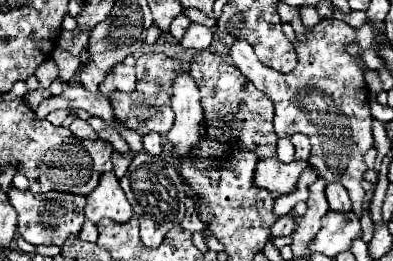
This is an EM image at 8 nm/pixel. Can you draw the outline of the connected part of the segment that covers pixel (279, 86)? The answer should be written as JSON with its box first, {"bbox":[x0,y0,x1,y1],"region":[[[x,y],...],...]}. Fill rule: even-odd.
{"bbox":[229,19,377,215],"region":[[[321,19],[315,27],[305,31],[307,41],[295,41],[299,57],[297,67],[287,75],[265,67],[245,39],[237,39],[229,49],[229,55],[233,65],[245,73],[251,83],[273,99],[273,125],[278,138],[290,137],[293,133],[307,135],[311,141],[311,167],[325,181],[341,183],[353,197],[353,213],[361,215],[365,195],[361,183],[363,173],[367,171],[363,155],[373,147],[371,111],[363,71],[359,71],[357,59],[351,57],[345,47],[349,43],[359,43],[361,49],[377,49],[377,31],[369,23],[361,29],[351,29],[347,23],[337,19]]]}

